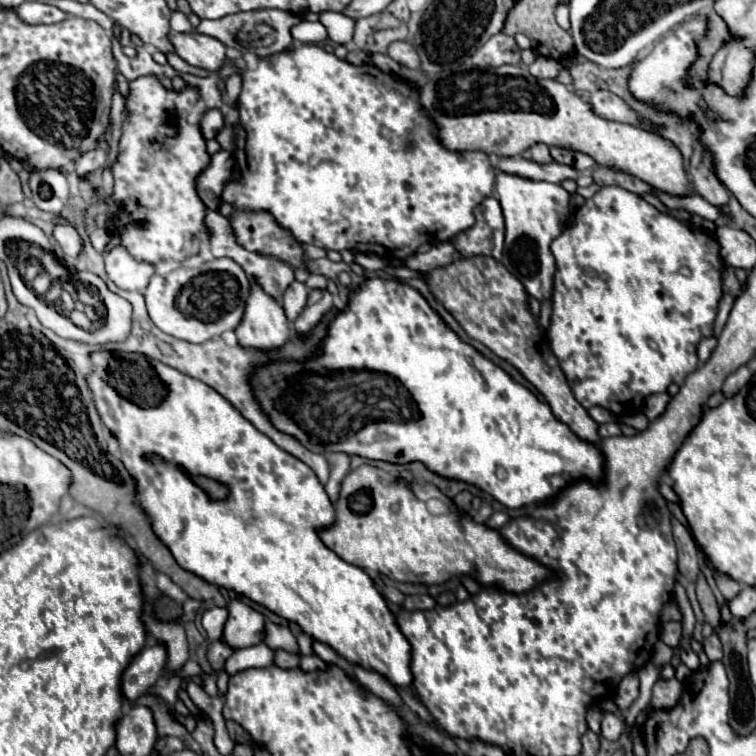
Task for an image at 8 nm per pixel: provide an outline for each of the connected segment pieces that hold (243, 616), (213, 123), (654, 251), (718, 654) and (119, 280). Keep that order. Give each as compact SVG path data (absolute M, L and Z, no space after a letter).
M232 599L228 607L230 615L224 627L224 643L230 645L232 649L242 649L250 645L260 645L264 643L264 615L254 611L250 605Z
M218 109L214 111L206 111L200 119L200 131L204 139L214 139L214 135L218 135L218 131L224 127L224 117Z
M602 187L592 199L588 199L578 213L574 215L574 221L564 227L562 235L554 239L552 253L556 257L556 275L554 275L554 293L552 293L552 317L548 327L548 341L562 363L562 371L566 373L566 379L576 395L576 401L590 409L594 405L600 405L614 415L620 413L636 413L640 411L644 399L652 393L662 393L668 389L670 383L682 385L686 375L690 375L698 367L696 347L700 339L712 337L714 319L718 313L718 303L722 299L722 257L720 257L720 243L701 229L694 229L692 225L684 225L678 219L658 211L656 207L648 205L644 199L640 199L636 193L630 193L622 187Z
M716 631L704 641L704 651L706 651L706 655L708 655L708 659L710 659L712 663L722 659L722 643L720 643Z
M118 245L106 255L106 273L120 289L142 293L156 273L156 267L146 261L136 261L126 247Z

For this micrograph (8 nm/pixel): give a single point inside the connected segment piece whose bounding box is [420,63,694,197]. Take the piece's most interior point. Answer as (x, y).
(504, 111)

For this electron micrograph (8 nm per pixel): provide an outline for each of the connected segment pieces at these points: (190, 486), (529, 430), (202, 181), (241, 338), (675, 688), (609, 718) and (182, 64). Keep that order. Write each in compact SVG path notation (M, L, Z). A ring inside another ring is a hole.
M116 353L116 359L112 361L110 365L110 379L102 379L100 375L92 375L90 377L90 391L94 395L94 401L96 401L96 409L104 421L104 425L118 437L120 441L120 451L122 451L122 463L126 463L126 467L130 467L130 471L134 471L134 475L138 475L138 487L142 487L142 507L146 507L146 511L150 511L150 515L154 515L154 531L158 531L158 537L166 543L166 547L170 547L172 555L176 557L178 565L194 575L198 575L200 579L212 583L212 585L218 585L218 587L224 587L224 589L230 589L230 591L236 591L248 599L252 599L254 603L270 609L272 613L296 623L306 635L310 635L312 639L320 641L320 643L326 643L330 645L340 657L344 657L348 663L352 665L360 665L362 669L370 669L370 671L376 671L380 673L384 679L388 679L394 687L402 687L402 689L408 689L412 685L412 671L410 671L410 643L408 639L404 637L404 633L400 631L398 623L396 623L396 617L394 613L390 611L390 607L386 605L386 599L382 597L382 593L374 587L372 579L356 565L350 565L346 563L344 559L340 559L334 551L330 551L318 531L320 529L328 529L334 521L336 521L336 513L334 513L334 507L322 487L322 483L318 481L318 477L314 475L314 471L310 471L310 467L306 467L306 463L302 463L300 459L296 459L294 455L282 451L278 445L274 445L272 439L268 439L266 435L262 435L248 419L242 417L242 413L232 405L228 403L218 391L214 391L212 387L208 387L206 383L190 377L190 375L184 375L172 367L166 367L158 361L152 361L152 359L146 359L144 355L136 355L136 353ZM144 453L156 453L160 455L164 461L162 463L154 463L154 461L146 461L142 455ZM180 465L186 469L188 475L206 475L206 477L212 477L216 481L222 481L230 487L230 497L224 499L224 501L210 501L206 497L206 493L192 483L192 479L180 471Z
M368 279L356 293L352 293L348 311L338 313L334 323L330 325L328 337L322 343L322 355L306 363L294 363L294 361L270 363L262 369L256 369L252 381L256 387L256 399L262 405L262 409L270 415L274 427L278 427L288 435L294 435L304 447L310 447L312 451L318 453L344 451L348 455L362 455L368 459L382 459L389 463L406 464L408 461L422 461L430 471L436 471L442 477L460 479L478 485L480 489L484 489L486 493L490 493L494 499L498 499L502 505L510 509L518 509L542 501L548 503L560 491L564 491L568 485L580 479L588 479L594 485L600 485L604 479L604 457L594 443L576 437L562 421L558 421L552 415L548 403L542 403L530 389L516 383L506 371L496 367L490 359L482 357L474 347L460 341L458 335L446 327L446 323L438 317L436 311L432 311L432 307L418 291L398 283L396 279Z
M218 151L210 157L208 167L198 173L196 177L196 191L200 201L206 207L214 207L214 211L218 209L218 191L222 191L222 183L226 179L230 179L230 175L234 173L234 159L232 153L228 151Z
M254 283L236 337L240 347L258 351L274 351L290 339L290 325L282 305L274 303L270 295L262 295Z
M658 679L652 687L652 707L654 709L672 709L678 701L680 701L680 695L682 695L682 689L684 685L678 681L678 679L670 679L670 681L662 681Z
M604 713L602 725L600 725L602 737L610 739L610 741L616 741L622 731L624 731L624 721L620 717L616 717L614 713Z
M170 53L170 55L168 55L168 63L170 63L178 73L192 73L192 75L198 75L198 77L208 75L206 71L202 71L202 69L198 69L198 67L188 65L188 63L186 63L184 59L180 59L176 53Z

